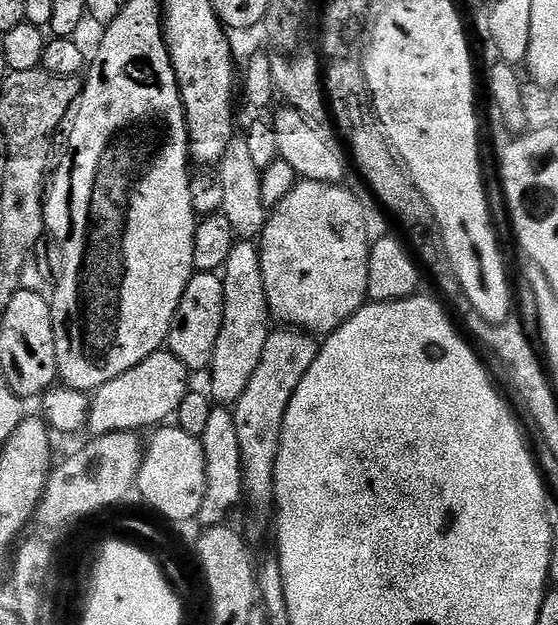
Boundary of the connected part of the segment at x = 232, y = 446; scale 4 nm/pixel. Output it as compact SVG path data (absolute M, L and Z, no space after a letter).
M215 407L212 411L212 419L208 419L208 427L200 434L202 449L206 452L206 470L208 471L208 487L202 509L197 515L203 526L223 524L226 517L238 504L244 501L246 489L246 471L242 456L242 443L238 434L238 423L234 420L234 414L229 408Z

